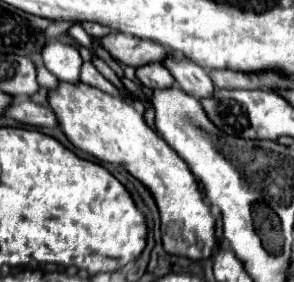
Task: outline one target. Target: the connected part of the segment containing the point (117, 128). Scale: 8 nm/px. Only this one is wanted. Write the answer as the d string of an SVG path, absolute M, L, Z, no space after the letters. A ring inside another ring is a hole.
M61 82L57 90L49 90L49 106L57 114L59 126L75 148L101 162L121 164L151 192L159 208L165 252L187 256L191 260L205 260L219 250L219 238L215 232L217 218L205 202L199 182L191 174L187 162L183 162L183 158L167 146L167 142L145 122L143 114L133 104L87 84Z

